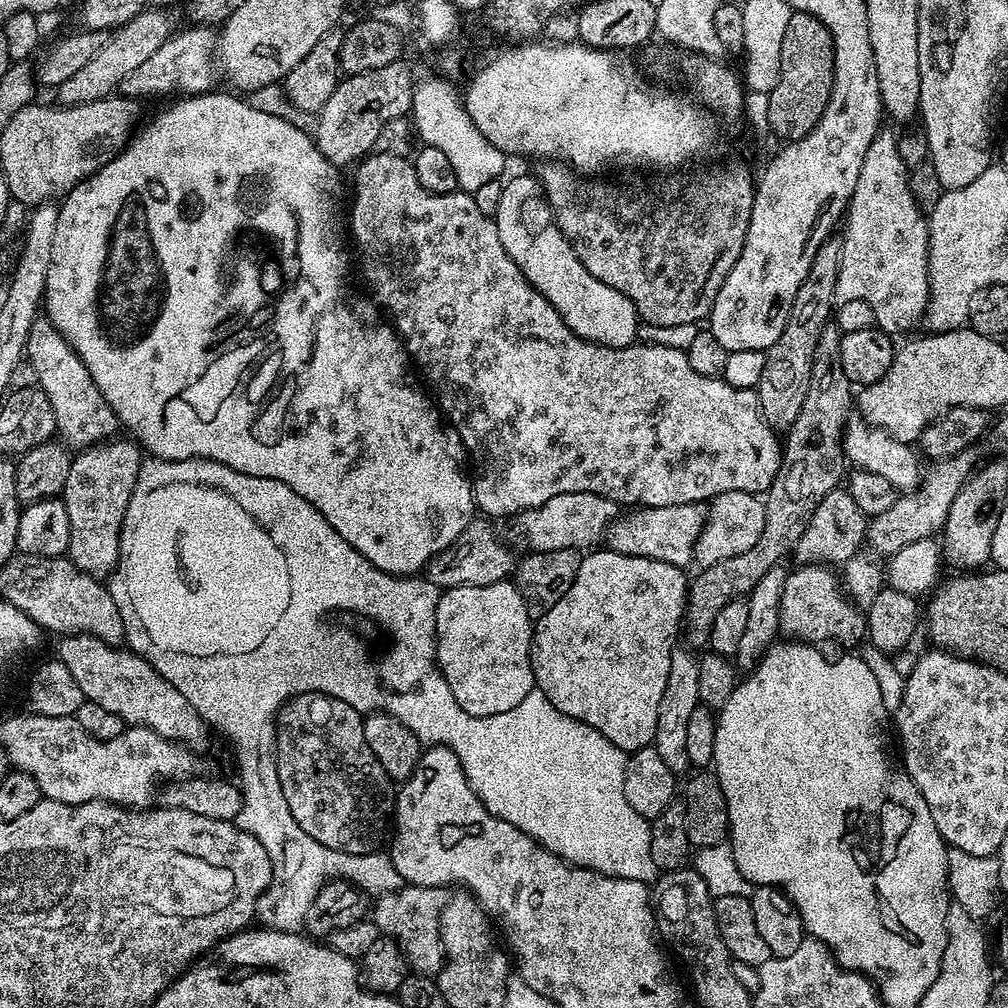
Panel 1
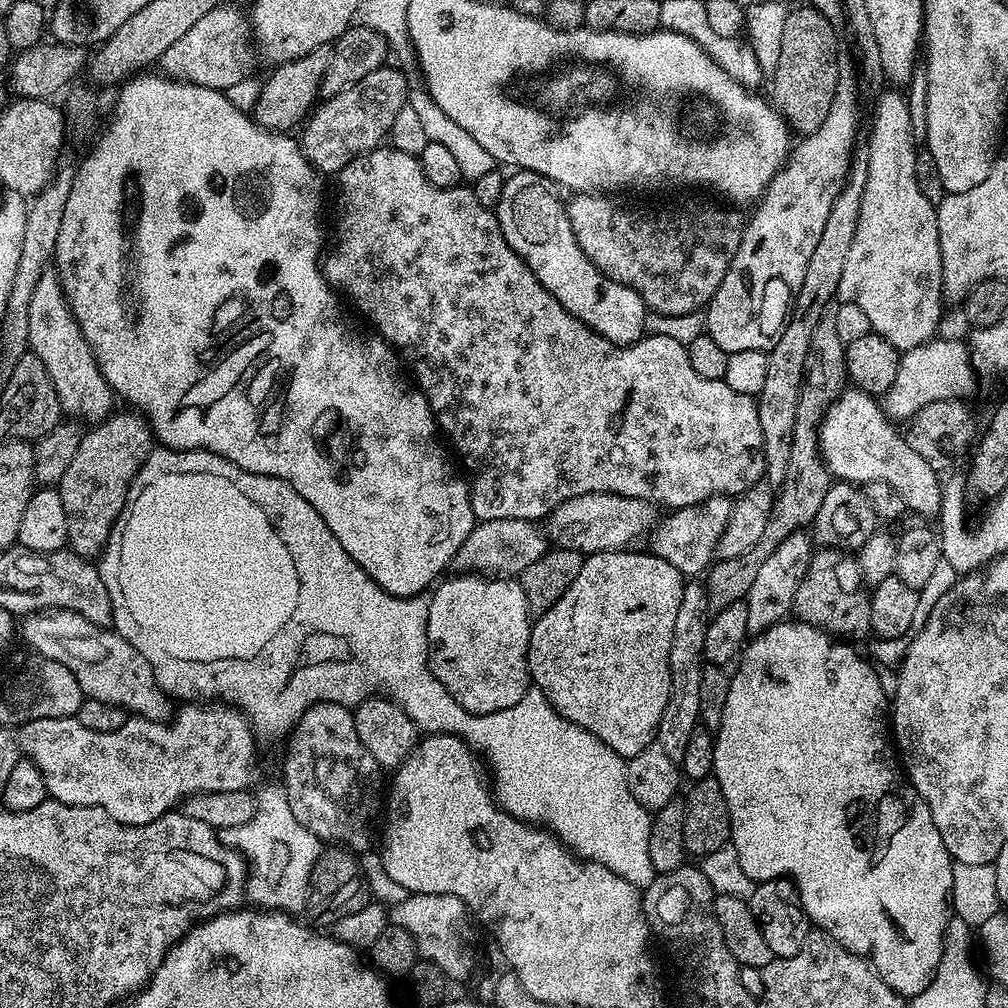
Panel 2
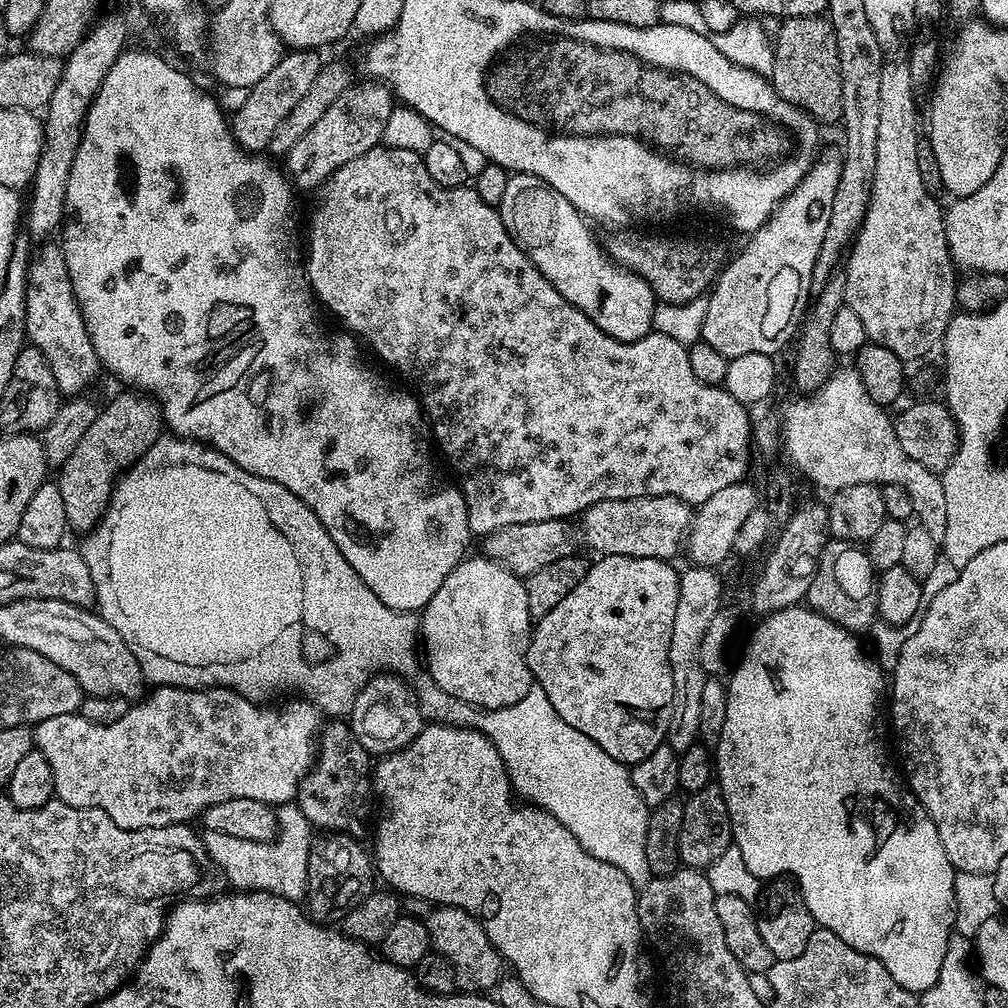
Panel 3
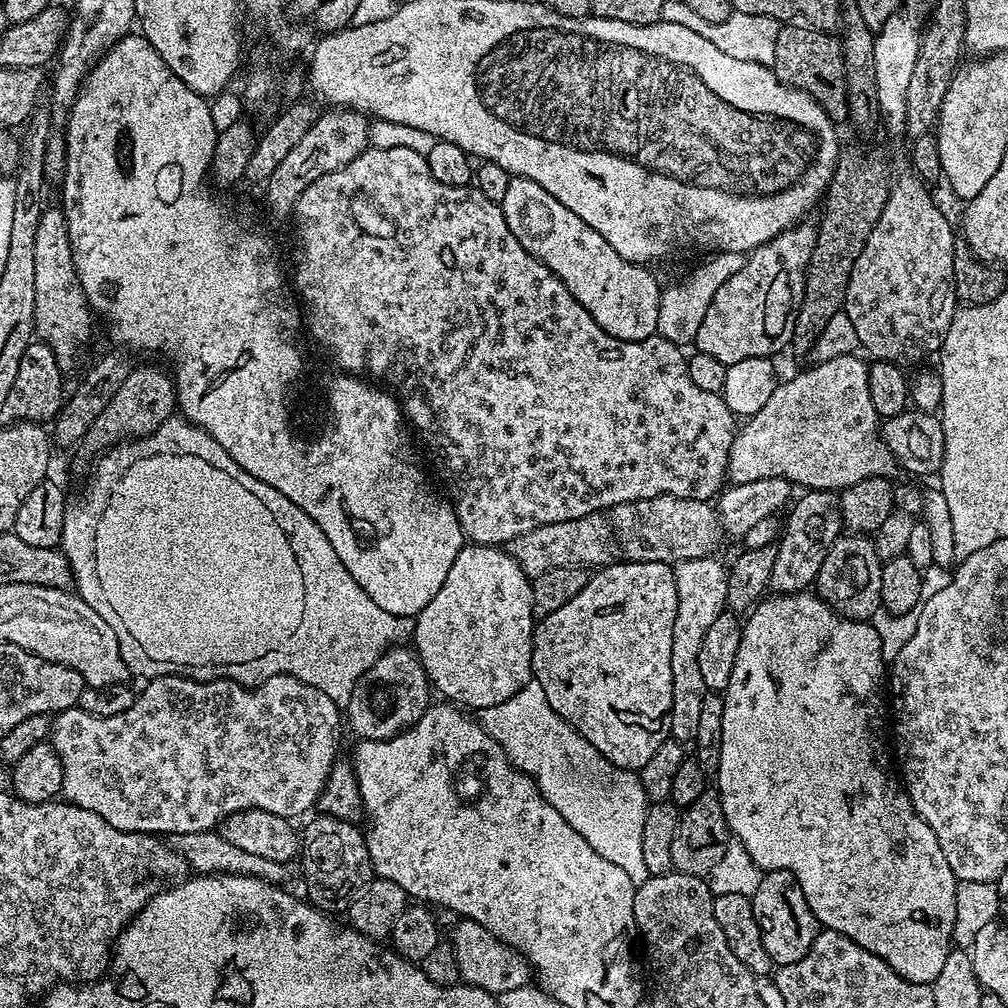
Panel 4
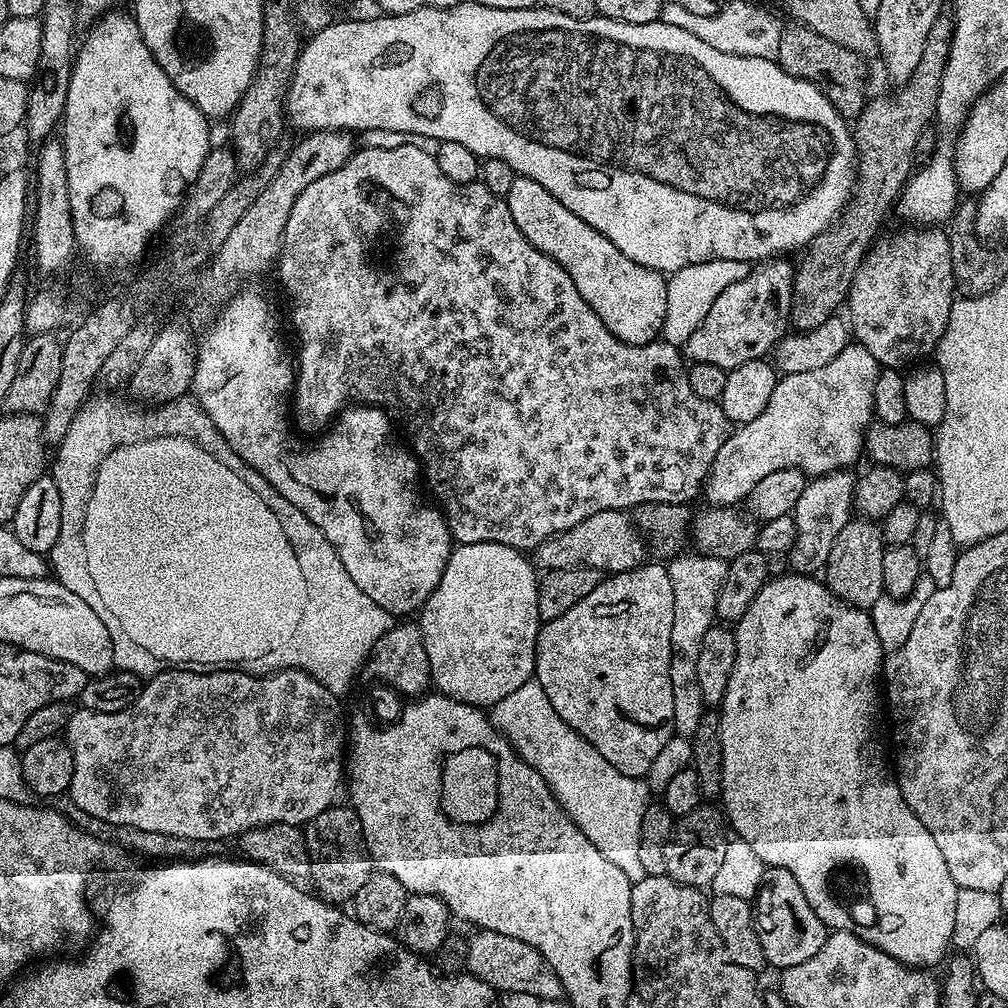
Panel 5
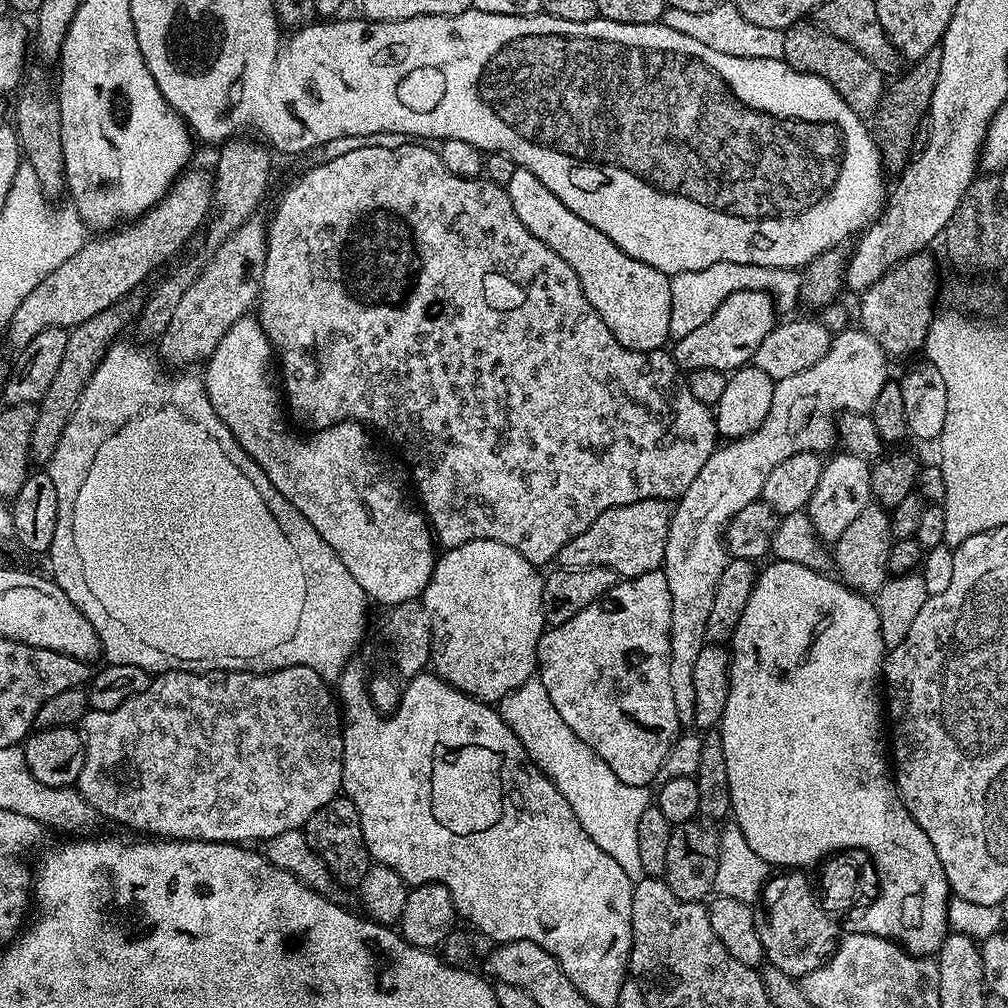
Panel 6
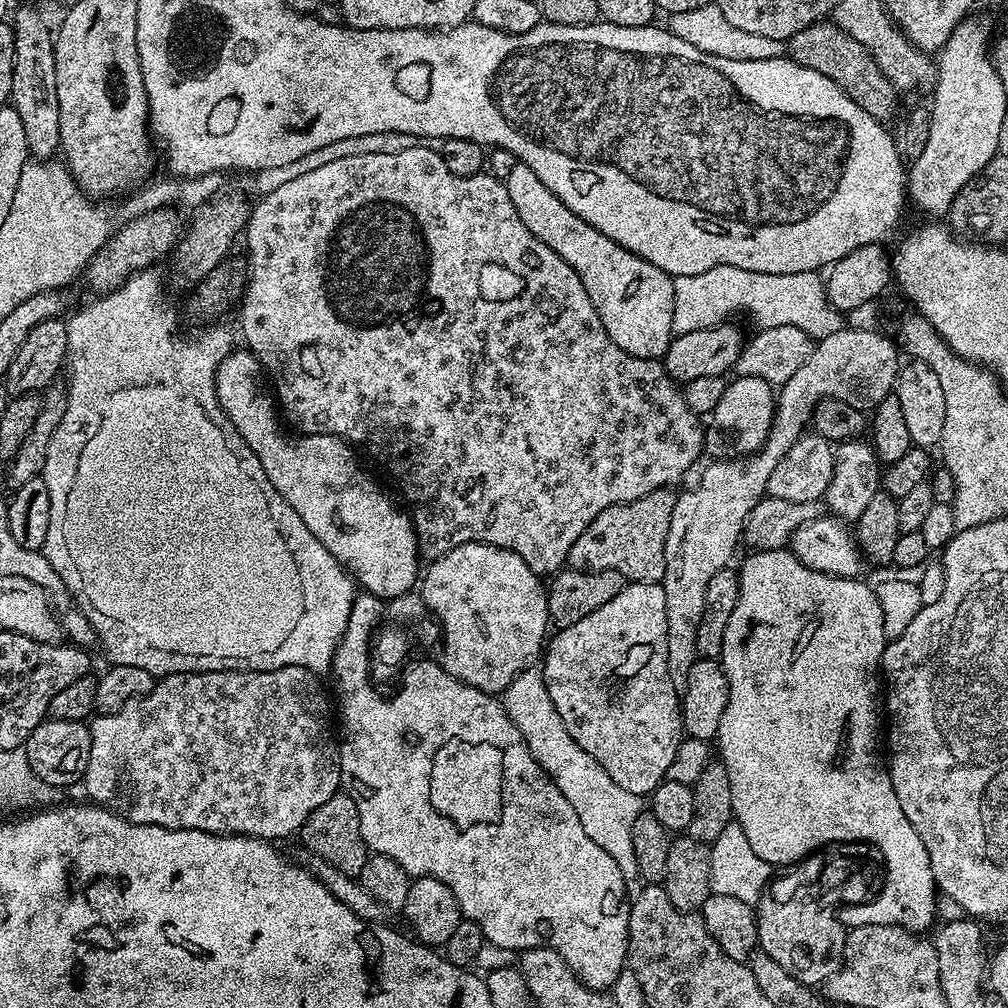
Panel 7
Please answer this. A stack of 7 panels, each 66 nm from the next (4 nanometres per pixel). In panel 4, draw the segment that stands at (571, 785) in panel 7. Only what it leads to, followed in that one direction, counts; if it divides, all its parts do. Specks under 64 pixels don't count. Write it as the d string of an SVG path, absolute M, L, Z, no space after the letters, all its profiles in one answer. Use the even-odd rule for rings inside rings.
M535 679L522 686L514 698L506 698L506 702L498 706L479 709L478 722L486 734L506 750L512 765L531 776L546 802L550 802L606 862L619 866L634 885L648 880L646 862L642 859L642 826L646 826L650 801L636 772L614 766L598 754L598 750L550 706Z

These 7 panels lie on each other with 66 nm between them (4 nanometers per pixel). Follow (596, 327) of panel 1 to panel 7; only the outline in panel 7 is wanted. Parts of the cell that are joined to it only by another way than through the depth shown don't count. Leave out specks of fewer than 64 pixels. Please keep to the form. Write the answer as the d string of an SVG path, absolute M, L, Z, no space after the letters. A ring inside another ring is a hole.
M517 162L503 182L510 194L510 202L514 202L514 210L518 210L518 218L522 218L522 226L526 226L538 242L546 242L546 246L550 246L550 250L554 250L554 254L582 278L582 286L586 286L586 294L594 310L598 310L606 334L610 334L626 354L660 360L674 338L673 277L606 238L606 234L594 230L590 222L578 218L578 214L553 194L530 166Z

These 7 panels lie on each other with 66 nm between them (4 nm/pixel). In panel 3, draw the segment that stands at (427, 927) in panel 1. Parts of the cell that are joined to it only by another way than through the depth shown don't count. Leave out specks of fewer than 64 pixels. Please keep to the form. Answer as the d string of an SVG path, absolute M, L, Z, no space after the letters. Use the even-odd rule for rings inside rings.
M436 906L431 911L426 916L428 933L432 939L431 951L442 954L453 964L459 987L468 994L484 994L495 989L502 979L502 961L490 938L486 938L486 930L482 930L477 920L461 908Z

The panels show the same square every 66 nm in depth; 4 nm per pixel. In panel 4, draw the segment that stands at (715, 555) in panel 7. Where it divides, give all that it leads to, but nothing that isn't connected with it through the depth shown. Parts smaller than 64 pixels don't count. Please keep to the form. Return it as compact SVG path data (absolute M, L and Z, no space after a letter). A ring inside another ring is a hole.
M853 354L843 356L842 358L830 358L830 362L822 362L821 364L813 363L812 368L808 368L805 372L800 372L797 376L792 376L788 381L777 383L774 394L770 394L770 398L766 402L766 406L762 406L762 410L758 410L758 414L747 417L739 425L734 442L730 446L730 458L728 459L727 479L732 484L741 484L742 482L758 482L758 478L782 478L793 486L799 486L804 490L843 490L854 486L854 482L862 482L862 478L870 478L871 476L895 477L898 472L898 465L894 454L886 446L886 442L880 437L881 417L877 416L874 410L874 402L870 402L870 382L868 381L868 364L859 360L859 355ZM716 558L703 560L684 560L675 565L676 585L678 586L678 614L674 614L674 642L670 642L670 678L672 679L672 705L668 711L668 731L671 739L681 742L695 741L698 734L698 718L702 711L702 698L706 689L702 682L702 669L698 667L698 654L706 638L706 630L728 608L726 586L728 585L728 568L720 565Z

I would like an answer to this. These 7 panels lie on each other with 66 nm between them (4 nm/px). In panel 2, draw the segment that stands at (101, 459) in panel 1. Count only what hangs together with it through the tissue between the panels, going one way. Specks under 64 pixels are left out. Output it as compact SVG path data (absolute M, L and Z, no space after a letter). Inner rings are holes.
M120 410L113 411L112 415L108 416L99 424L89 427L87 431L83 433L81 442L78 444L78 450L75 451L74 458L71 459L70 466L66 469L66 474L63 474L60 482L58 483L58 491L62 498L62 506L66 509L66 530L68 531L68 543L67 547L71 551L78 553L79 556L85 558L96 558L105 551L104 548L109 547L110 541L114 536L114 529L116 527L116 520L120 517L121 512L124 510L124 505L128 503L128 491L132 485L132 479L138 474L138 470L146 462L146 458L151 454L154 447L154 437L152 434L152 427L148 424L147 419L141 413L135 410L124 410L128 412L120 412Z

